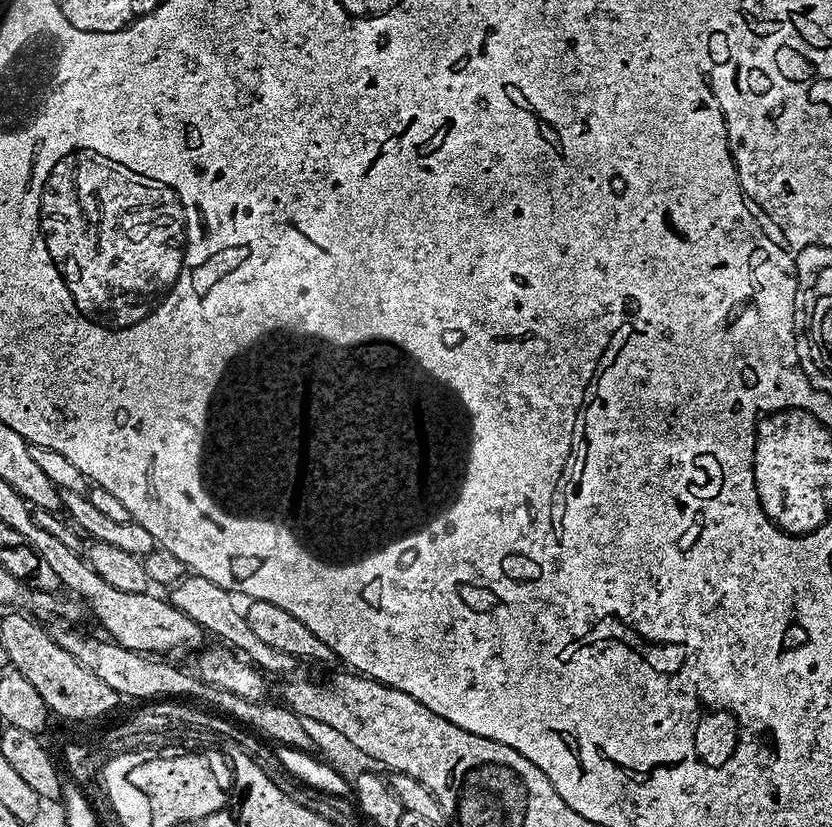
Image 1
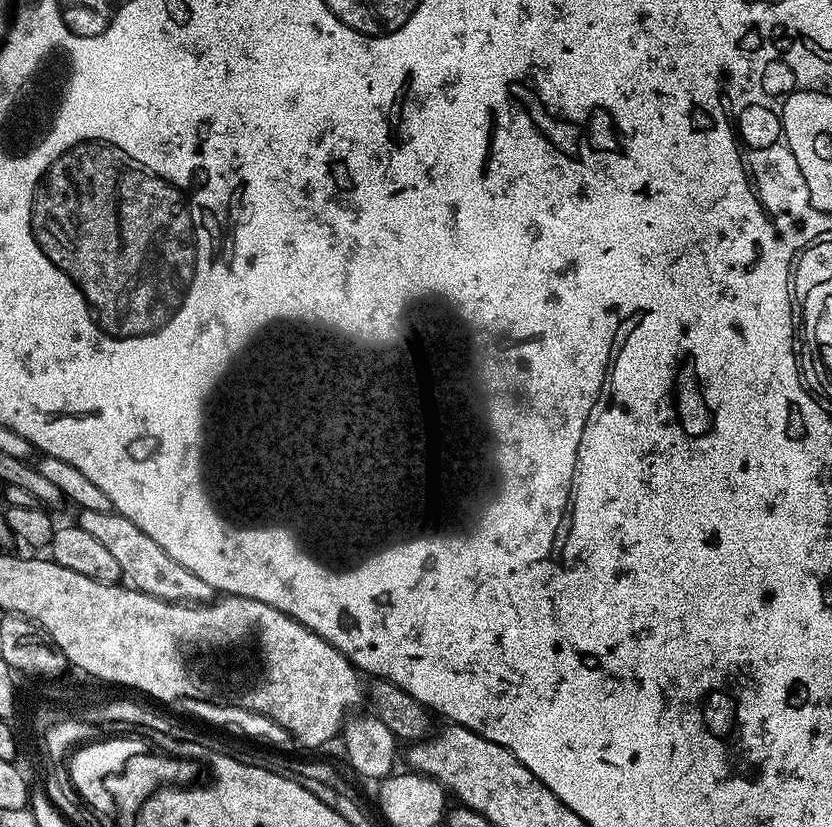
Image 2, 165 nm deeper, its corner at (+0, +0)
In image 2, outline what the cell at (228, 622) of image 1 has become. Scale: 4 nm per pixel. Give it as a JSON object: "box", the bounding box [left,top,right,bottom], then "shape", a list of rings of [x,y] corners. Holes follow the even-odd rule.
{"box":[78,510,214,604],"shape":[[[83,510],[79,515],[78,527],[86,530],[86,534],[94,534],[94,538],[98,538],[98,542],[102,542],[106,550],[110,550],[110,554],[118,561],[123,579],[129,585],[151,596],[157,596],[159,600],[172,600],[175,604],[207,604],[213,599],[214,590],[210,582],[198,578],[198,574],[186,570],[182,562],[170,558],[170,554],[166,554],[166,550],[162,550],[162,546],[158,546],[158,542],[154,542],[150,534],[138,530],[138,526],[130,522],[130,518],[115,510]]]}

